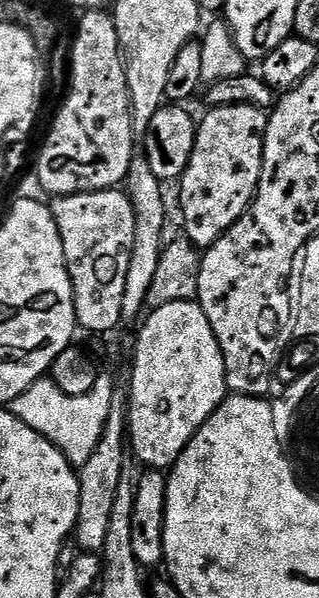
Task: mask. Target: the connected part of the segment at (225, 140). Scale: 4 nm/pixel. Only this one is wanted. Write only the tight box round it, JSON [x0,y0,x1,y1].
[178,106,268,248]

